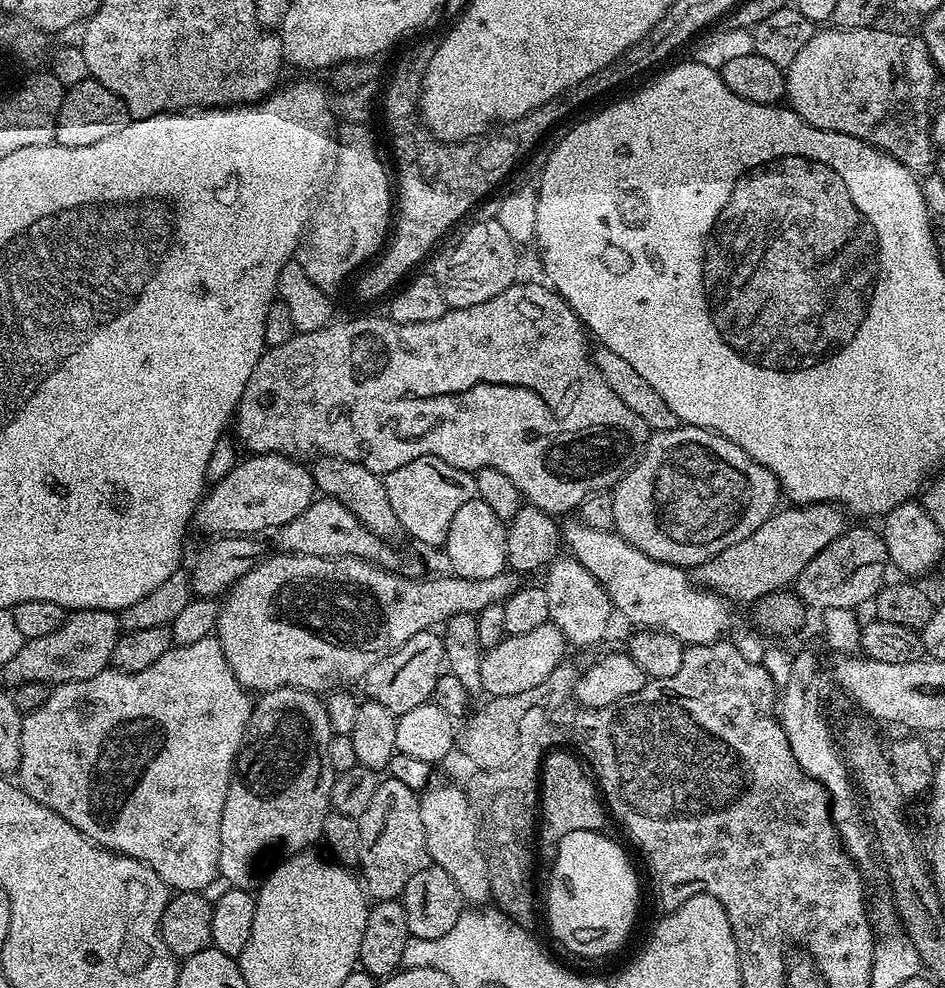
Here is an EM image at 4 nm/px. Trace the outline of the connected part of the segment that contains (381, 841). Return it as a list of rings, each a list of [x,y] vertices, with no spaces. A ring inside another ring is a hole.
[[[381,779],[378,790],[374,790],[374,799],[370,801],[370,806],[366,806],[366,814],[358,819],[362,834],[358,868],[362,873],[367,895],[373,901],[403,897],[406,882],[410,882],[410,878],[414,878],[418,870],[427,868],[430,864],[417,789],[406,786],[406,782]]]

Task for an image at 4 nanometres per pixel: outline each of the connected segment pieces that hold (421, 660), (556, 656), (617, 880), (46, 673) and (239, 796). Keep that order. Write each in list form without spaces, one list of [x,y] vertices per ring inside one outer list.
[[[435,631],[414,634],[398,650],[394,650],[386,658],[382,658],[364,676],[362,687],[365,688],[367,699],[386,706],[397,717],[416,706],[422,706],[432,700],[434,686],[446,668],[444,659],[444,641]]]
[[[550,622],[529,630],[527,634],[505,635],[498,646],[487,649],[481,655],[484,692],[489,697],[522,694],[522,690],[530,690],[546,682],[546,678],[550,678],[550,674],[554,674],[556,667],[565,659],[564,648],[566,641],[562,630]]]
[[[574,830],[556,845],[552,877],[548,880],[548,928],[560,944],[565,944],[576,956],[608,956],[628,940],[636,907],[640,904],[640,884],[628,856],[603,831]]]
[[[72,610],[64,617],[64,624],[54,630],[54,634],[46,634],[46,638],[34,638],[25,640],[22,650],[10,658],[10,662],[2,670],[5,685],[15,686],[26,682],[46,682],[50,686],[65,684],[66,682],[78,682],[86,678],[94,678],[94,674],[105,671],[111,665],[114,646],[122,635],[120,618],[117,613],[110,610]]]
[[[279,688],[263,693],[255,701],[252,709],[252,723],[248,726],[250,739],[245,743],[232,773],[232,781],[226,794],[226,806],[222,806],[222,830],[220,831],[220,853],[218,854],[218,866],[220,875],[226,877],[234,888],[251,889],[252,875],[256,872],[256,863],[267,858],[271,852],[288,852],[284,854],[300,854],[311,846],[315,840],[319,841],[324,834],[324,823],[330,811],[332,803],[332,784],[337,778],[337,773],[332,771],[330,762],[330,742],[334,733],[330,726],[330,714],[326,714],[324,700],[317,693],[307,692],[301,688]]]

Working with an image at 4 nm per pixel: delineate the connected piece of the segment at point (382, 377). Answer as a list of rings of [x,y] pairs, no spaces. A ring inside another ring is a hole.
[[[515,283],[502,290],[502,294],[486,302],[478,302],[478,306],[445,310],[442,318],[434,318],[434,322],[399,324],[388,319],[387,315],[380,314],[336,323],[329,323],[327,328],[319,328],[313,332],[301,332],[292,336],[290,342],[282,342],[282,346],[268,348],[258,366],[254,366],[254,374],[250,374],[246,390],[242,390],[240,405],[236,407],[234,417],[235,439],[242,448],[244,443],[245,453],[282,452],[286,456],[295,457],[296,447],[304,452],[313,448],[316,454],[360,463],[366,470],[377,474],[398,470],[398,466],[406,466],[406,462],[414,462],[414,458],[437,456],[442,458],[442,462],[450,462],[450,466],[473,474],[483,468],[499,470],[506,474],[506,478],[510,478],[510,482],[514,482],[514,486],[518,486],[527,503],[559,517],[560,512],[568,512],[571,508],[572,511],[579,509],[587,496],[615,488],[617,482],[635,466],[636,459],[644,453],[648,444],[650,429],[646,422],[642,422],[642,418],[638,418],[638,414],[634,414],[634,410],[630,410],[630,406],[626,406],[626,402],[622,402],[622,398],[618,398],[614,390],[610,390],[595,359],[590,355],[590,348],[588,352],[589,337],[584,325],[571,306],[549,285]]]

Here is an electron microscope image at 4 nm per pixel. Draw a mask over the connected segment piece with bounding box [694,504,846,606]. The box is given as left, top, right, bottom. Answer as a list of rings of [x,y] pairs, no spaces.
[[[801,504],[781,507],[772,513],[750,538],[726,546],[722,554],[714,554],[695,569],[694,576],[709,592],[717,592],[733,605],[755,605],[756,601],[772,592],[787,589],[802,574],[802,570],[834,538],[846,530],[845,509],[835,504]]]

